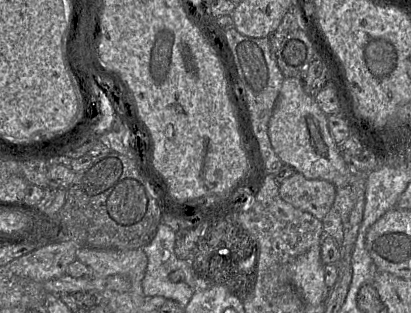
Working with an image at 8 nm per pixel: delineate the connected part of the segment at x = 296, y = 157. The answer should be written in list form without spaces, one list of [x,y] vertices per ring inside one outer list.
[[[284,78],[269,120],[268,136],[275,154],[282,163],[291,166],[305,178],[326,180],[335,187],[345,187],[350,183],[350,169],[329,130],[327,115],[321,110],[315,98],[304,92],[300,78]]]

